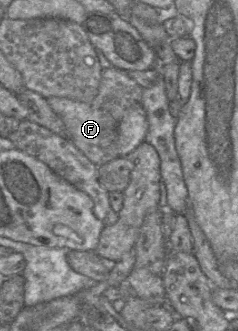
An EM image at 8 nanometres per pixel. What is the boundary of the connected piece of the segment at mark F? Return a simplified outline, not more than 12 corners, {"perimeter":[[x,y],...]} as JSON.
{"perimeter":[[103,69],[91,102],[47,101],[99,167],[120,157],[118,127],[141,104],[127,72]]}

